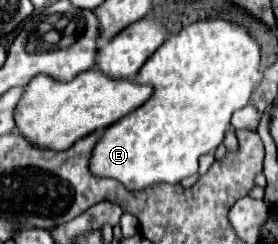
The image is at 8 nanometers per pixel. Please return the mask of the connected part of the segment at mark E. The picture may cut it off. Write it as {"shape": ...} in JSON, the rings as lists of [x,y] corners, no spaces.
{"shape":[[[206,19],[184,27],[144,63],[138,81],[148,81],[154,93],[142,107],[104,131],[96,143],[92,171],[118,179],[128,189],[144,189],[162,181],[180,183],[198,171],[200,155],[218,149],[232,113],[250,103],[260,79],[260,43],[244,25]]]}

